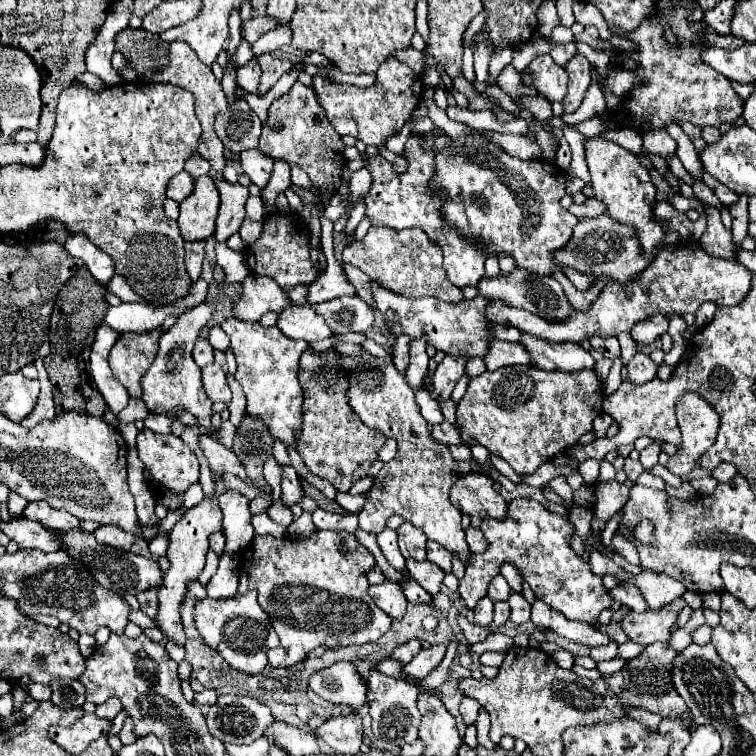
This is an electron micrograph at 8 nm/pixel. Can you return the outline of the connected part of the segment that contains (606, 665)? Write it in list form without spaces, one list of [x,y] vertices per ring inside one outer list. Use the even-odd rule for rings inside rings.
[[[615,659],[615,661],[603,661],[603,663],[599,663],[597,667],[599,667],[599,671],[601,671],[603,675],[613,675],[613,673],[617,673],[619,669],[623,669],[625,665],[627,665],[627,661]]]

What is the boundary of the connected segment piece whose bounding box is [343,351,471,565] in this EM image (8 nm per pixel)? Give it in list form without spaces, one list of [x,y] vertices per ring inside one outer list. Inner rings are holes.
[[[361,351],[357,357],[343,355],[343,359],[343,367],[349,373],[345,397],[351,409],[369,429],[397,439],[397,455],[381,467],[371,491],[365,495],[365,505],[357,515],[359,527],[377,535],[387,527],[387,519],[391,515],[401,515],[405,521],[411,521],[415,527],[423,529],[427,539],[437,541],[467,565],[471,551],[461,529],[461,511],[449,501],[449,489],[459,479],[457,461],[451,457],[445,445],[431,437],[427,421],[421,417],[415,403],[415,393],[405,375],[395,369],[393,361],[377,359],[367,351]]]

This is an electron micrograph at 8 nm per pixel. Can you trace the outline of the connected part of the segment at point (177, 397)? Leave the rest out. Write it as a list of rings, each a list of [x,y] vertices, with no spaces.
[[[201,303],[201,305],[193,307],[191,311],[187,311],[185,315],[181,315],[171,329],[161,333],[157,357],[155,357],[153,365],[149,367],[149,371],[145,373],[145,377],[141,379],[141,389],[143,389],[141,399],[145,401],[145,405],[151,413],[169,413],[171,409],[181,407],[183,411],[195,415],[197,425],[209,429],[209,435],[219,441],[221,437],[211,423],[211,415],[213,415],[211,405],[213,403],[205,395],[205,389],[201,385],[201,371],[193,363],[193,357],[191,357],[193,341],[199,337],[199,329],[209,321],[209,317],[211,317],[209,305]]]

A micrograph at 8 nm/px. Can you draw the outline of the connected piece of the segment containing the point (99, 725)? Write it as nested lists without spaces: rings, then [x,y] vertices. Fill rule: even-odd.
[[[95,713],[83,715],[79,721],[75,721],[71,727],[59,727],[53,725],[49,727],[49,739],[61,749],[65,749],[71,755],[79,755],[87,749],[89,743],[93,743],[97,737],[105,735],[111,727],[111,721],[105,721],[97,717]]]

